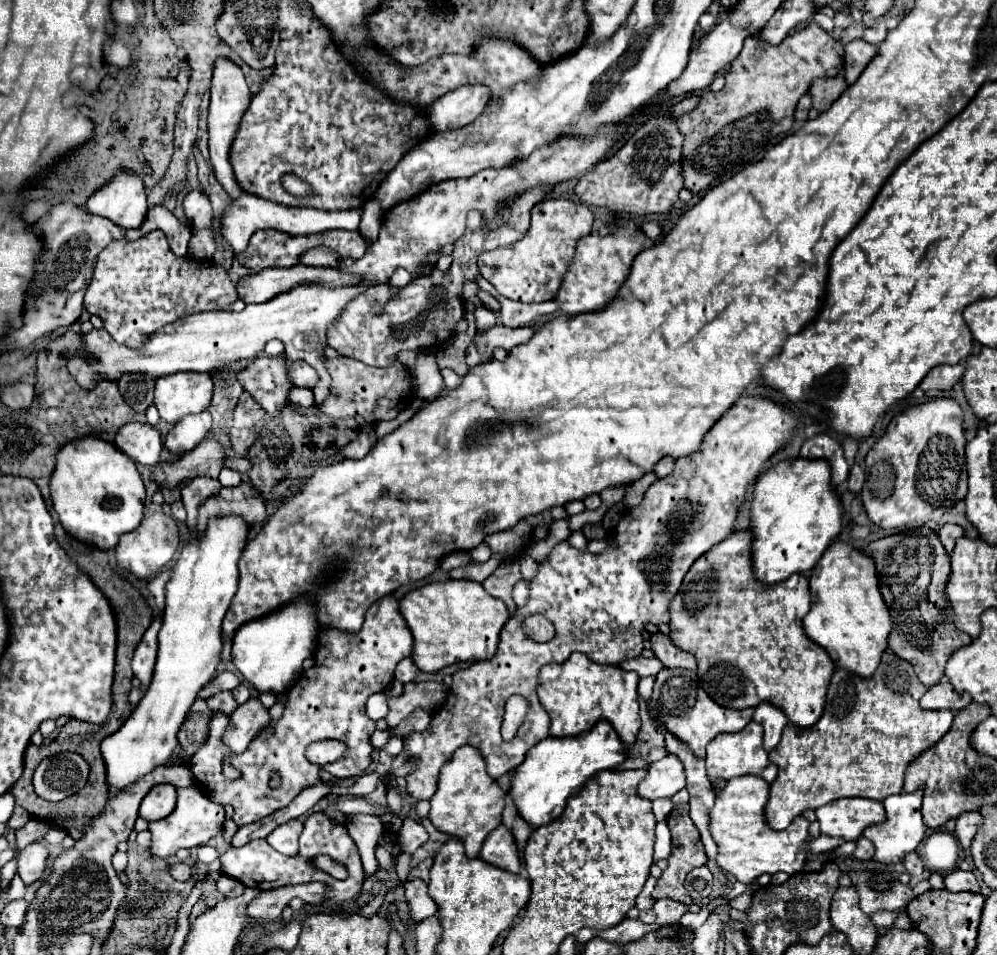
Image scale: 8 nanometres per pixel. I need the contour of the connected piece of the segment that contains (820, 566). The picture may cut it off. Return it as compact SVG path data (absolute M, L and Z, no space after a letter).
M833 542L809 576L811 610L803 618L803 630L819 644L837 668L869 678L887 650L891 616L881 600L873 560L847 542Z

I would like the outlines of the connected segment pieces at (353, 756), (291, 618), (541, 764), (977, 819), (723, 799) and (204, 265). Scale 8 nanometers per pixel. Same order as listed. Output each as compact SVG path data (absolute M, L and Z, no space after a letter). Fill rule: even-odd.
M385 596L383 600L377 600L365 614L365 624L361 628L361 632L357 634L347 634L347 632L339 632L333 628L327 628L323 632L319 632L319 644L317 644L317 654L315 654L315 666L311 670L305 670L301 674L301 678L297 680L297 684L289 690L289 704L285 706L283 718L275 724L275 730L271 732L271 728L265 728L257 740L253 740L249 744L249 748L243 754L233 754L229 752L229 748L221 742L221 734L229 724L229 718L221 712L213 714L211 722L209 722L209 732L207 732L207 740L205 744L195 752L195 756L191 756L189 766L193 768L195 780L199 784L205 784L205 790L209 794L209 798L217 804L231 804L237 810L237 826L243 824L251 824L251 822L259 822L265 816L269 816L271 812L285 808L303 788L313 786L315 782L319 782L319 770L327 770L327 772L341 772L341 778L355 778L359 774L363 774L367 770L367 766L371 764L371 752L373 746L369 742L369 736L375 732L375 722L371 718L367 718L365 714L365 702L371 694L383 692L389 682L393 680L393 672L397 662L401 662L403 658L411 656L413 650L413 636L403 620L403 616L399 614L399 606L397 600L393 596ZM317 740L339 740L347 746L347 752L343 754L341 760L325 764L325 766L315 766L305 758L305 748L311 742ZM229 756L229 762L243 772L241 780L233 780L229 782L223 776L223 760ZM277 774L279 776L279 786L271 788L269 780L271 776Z
M301 598L285 608L279 608L277 612L247 622L243 628L237 630L233 638L233 664L243 674L243 678L249 682L251 688L255 688L259 694L271 692L281 694L283 690L289 690L299 672L303 670L303 660L309 658L315 650L317 640L317 618L315 618L315 606L313 600Z
M605 720L597 722L595 728L583 732L579 736L569 738L553 738L547 736L545 740L537 742L525 756L525 760L513 770L509 794L517 804L519 816L535 830L539 826L551 824L561 812L565 810L567 798L577 794L585 780L595 776L601 770L613 770L627 758L627 750L613 730L613 726Z
M965 812L957 818L957 828L955 828L955 836L959 840L959 844L963 846L963 850L971 848L971 840L975 838L977 826L981 824L981 814L979 812Z
M741 776L727 780L719 796L715 796L715 806L709 812L709 832L717 842L717 864L735 880L749 884L761 874L787 872L797 874L803 870L805 860L813 852L829 852L843 844L843 840L833 840L829 836L819 836L817 840L809 838L809 822L803 816L797 816L789 828L777 832L771 830L763 818L763 808L769 798L769 784L757 776Z
M149 232L139 240L115 240L97 258L93 280L85 292L85 308L103 320L103 328L119 342L141 348L157 328L175 322L181 316L203 310L223 310L237 300L237 288L229 274L215 260L193 260L191 256L175 256L163 232Z

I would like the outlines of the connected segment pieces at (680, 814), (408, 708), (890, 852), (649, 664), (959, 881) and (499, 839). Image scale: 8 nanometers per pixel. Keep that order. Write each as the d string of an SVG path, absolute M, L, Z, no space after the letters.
M677 804L673 808L673 812L669 814L667 818L667 824L669 824L669 830L671 830L671 838L673 838L673 850L667 858L669 866L663 870L661 878L657 880L657 886L653 890L653 898L655 900L663 900L663 898L669 898L675 902L681 902L681 904L693 904L691 896L689 896L687 890L684 887L685 878L687 874L697 868L697 866L703 866L707 862L707 856L705 856L705 850L703 850L703 844L701 844L701 838L699 838L699 830L695 828L693 820L689 818L689 806L687 804Z
M409 682L405 690L397 698L389 698L389 714L385 722L389 728L395 728L405 716L409 716L415 708L425 708L427 712L437 712L445 702L447 686L445 682Z
M923 788L911 792L911 794L895 794L889 796L883 804L887 810L887 820L883 824L871 826L863 832L865 838L869 838L875 846L875 860L883 862L883 864L897 864L903 862L903 858L917 850L917 846L921 844L921 840L925 838L925 824L921 820L921 800L923 800Z
M637 656L633 660L625 660L619 664L623 670L633 670L637 672L639 676L655 676L659 674L659 670L663 668L663 664L657 660L657 658L643 658L643 656Z
M953 870L945 876L945 888L951 892L981 892L981 884L977 882L973 872L965 870Z
M501 824L499 828L495 828L483 842L481 860L485 860L491 866L497 866L501 870L507 872L519 872L521 870L521 860L519 860L519 852L517 852L517 844L513 840L513 834Z

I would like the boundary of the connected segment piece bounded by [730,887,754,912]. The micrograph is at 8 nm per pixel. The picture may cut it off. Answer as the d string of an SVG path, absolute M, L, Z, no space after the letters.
M748 887L744 893L730 901L730 906L744 912L751 904L753 892L754 889Z

